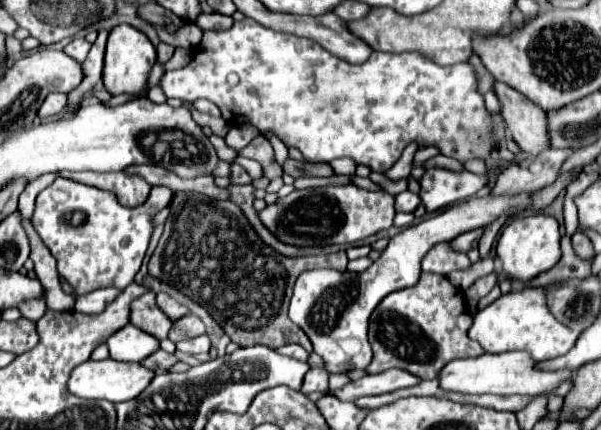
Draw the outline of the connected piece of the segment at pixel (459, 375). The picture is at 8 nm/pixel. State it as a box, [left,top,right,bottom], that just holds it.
[439,352,571,396]

